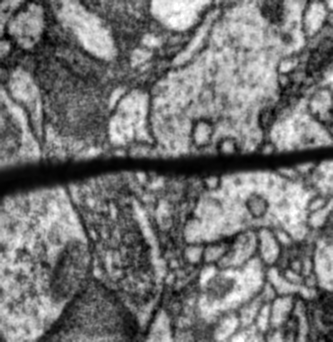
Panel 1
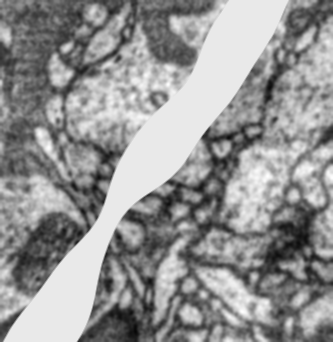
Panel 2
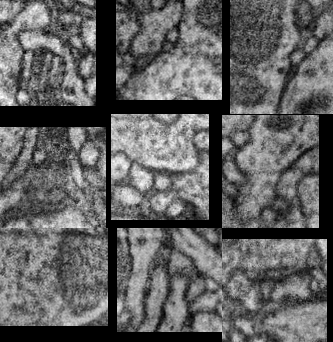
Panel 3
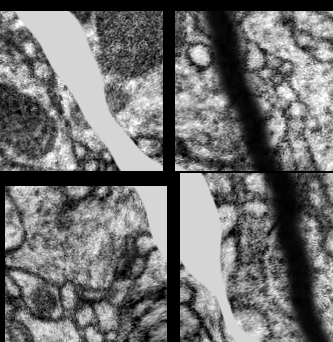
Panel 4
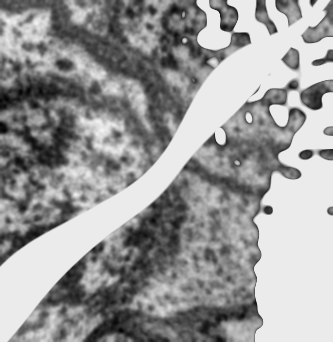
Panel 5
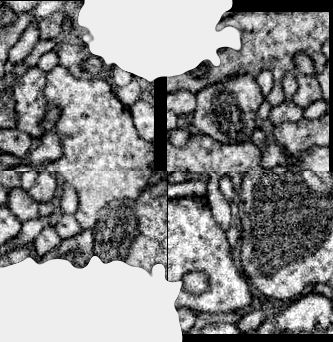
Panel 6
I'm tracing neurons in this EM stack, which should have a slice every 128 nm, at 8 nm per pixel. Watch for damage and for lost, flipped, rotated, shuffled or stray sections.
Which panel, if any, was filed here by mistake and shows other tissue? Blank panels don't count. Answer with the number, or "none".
5

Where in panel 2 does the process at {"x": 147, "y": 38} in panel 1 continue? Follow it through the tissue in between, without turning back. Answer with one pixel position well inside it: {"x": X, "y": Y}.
{"x": 96, "y": 14}

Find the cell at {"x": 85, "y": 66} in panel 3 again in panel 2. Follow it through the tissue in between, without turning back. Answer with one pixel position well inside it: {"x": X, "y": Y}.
{"x": 83, "y": 34}

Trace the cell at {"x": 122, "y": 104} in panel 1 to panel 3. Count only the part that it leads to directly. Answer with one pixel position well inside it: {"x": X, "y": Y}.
{"x": 155, "y": 25}

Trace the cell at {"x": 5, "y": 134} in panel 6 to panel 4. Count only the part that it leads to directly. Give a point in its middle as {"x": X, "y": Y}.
{"x": 149, "y": 146}

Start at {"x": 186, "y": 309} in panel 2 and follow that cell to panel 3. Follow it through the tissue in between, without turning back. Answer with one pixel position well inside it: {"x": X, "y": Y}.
{"x": 210, "y": 326}

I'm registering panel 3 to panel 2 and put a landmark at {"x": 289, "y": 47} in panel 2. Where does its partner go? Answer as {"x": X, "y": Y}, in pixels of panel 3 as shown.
{"x": 301, "y": 49}

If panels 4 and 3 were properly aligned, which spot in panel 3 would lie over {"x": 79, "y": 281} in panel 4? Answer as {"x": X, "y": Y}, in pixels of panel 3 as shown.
{"x": 249, "y": 269}

